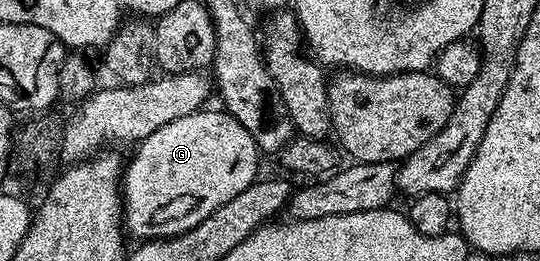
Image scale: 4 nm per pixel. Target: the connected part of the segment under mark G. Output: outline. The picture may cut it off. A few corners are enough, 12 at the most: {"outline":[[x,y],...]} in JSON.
{"outline":[[202,107],[123,169],[130,238],[177,237],[258,180],[247,127]]}

